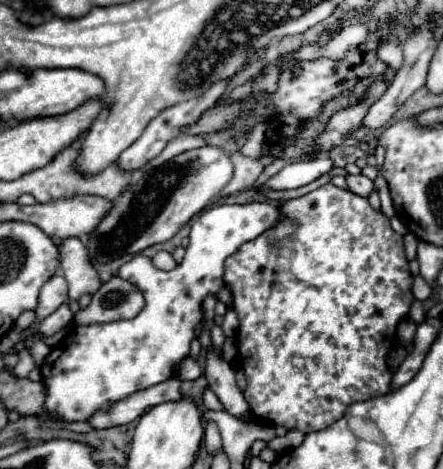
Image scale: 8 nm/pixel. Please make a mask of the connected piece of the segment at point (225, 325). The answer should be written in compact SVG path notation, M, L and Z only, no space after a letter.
M228 310L226 316L224 316L224 322L222 322L222 330L224 330L226 336L234 336L236 334L236 328L238 328L236 312L234 310Z

